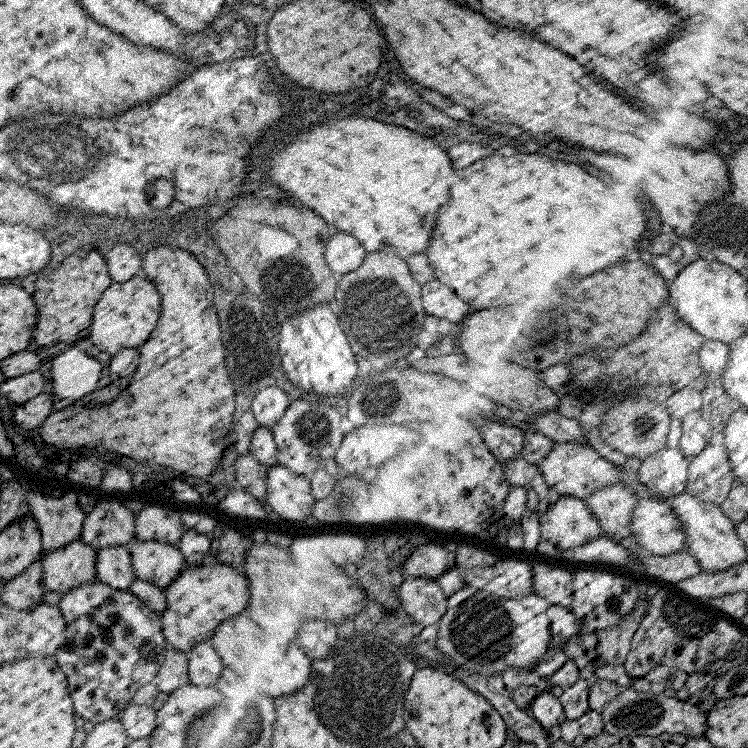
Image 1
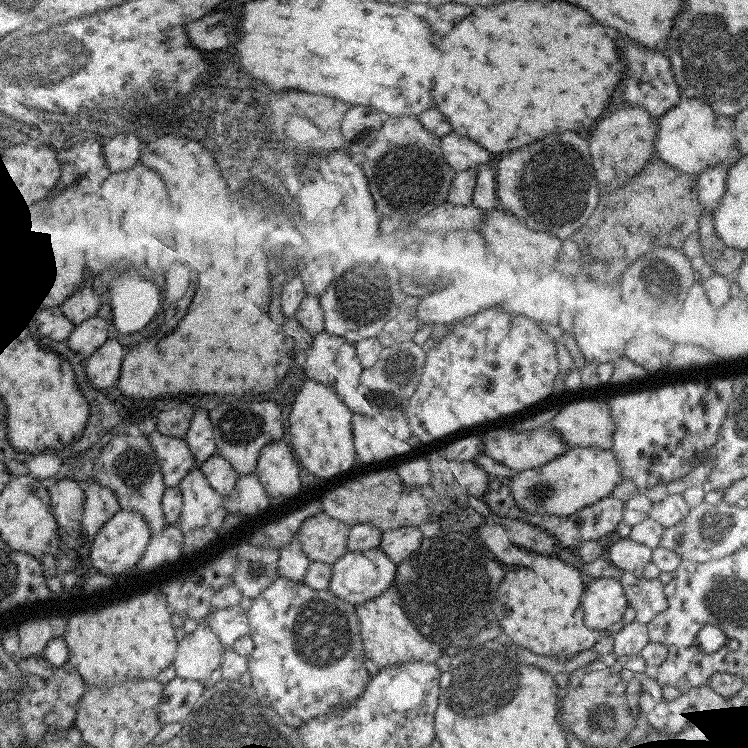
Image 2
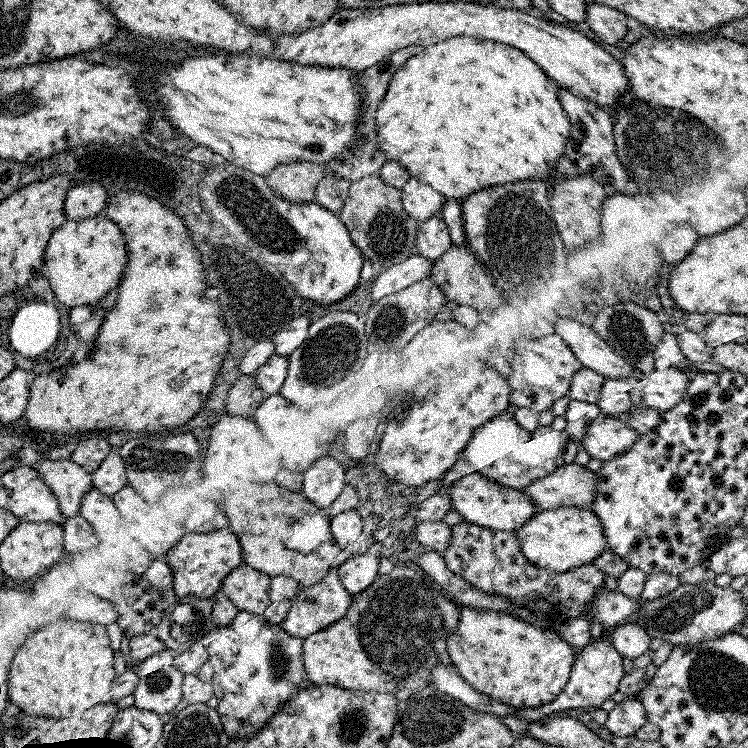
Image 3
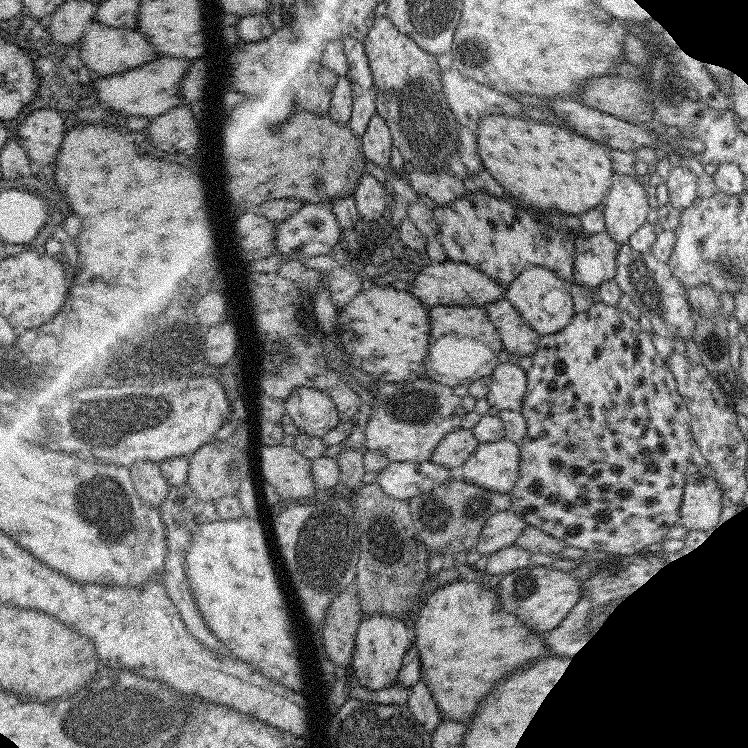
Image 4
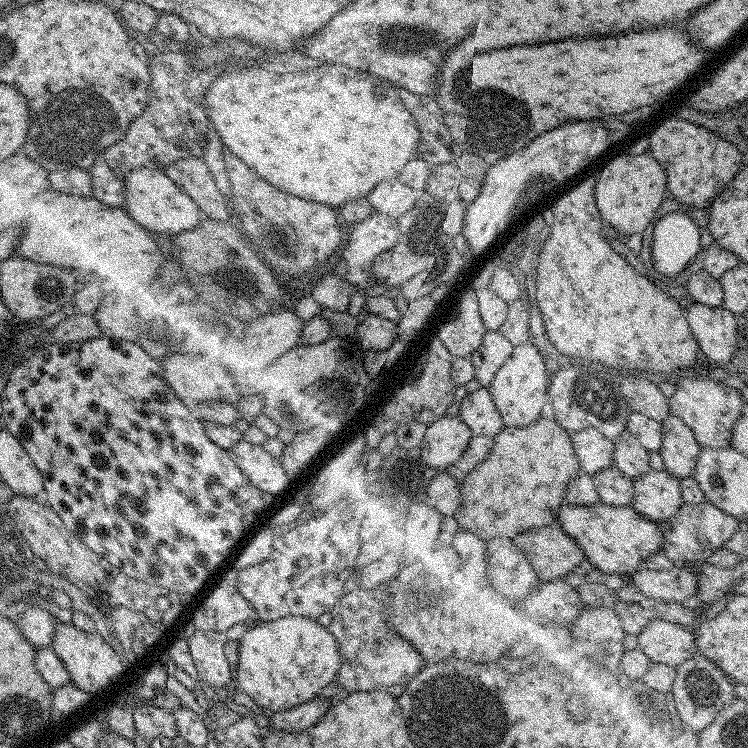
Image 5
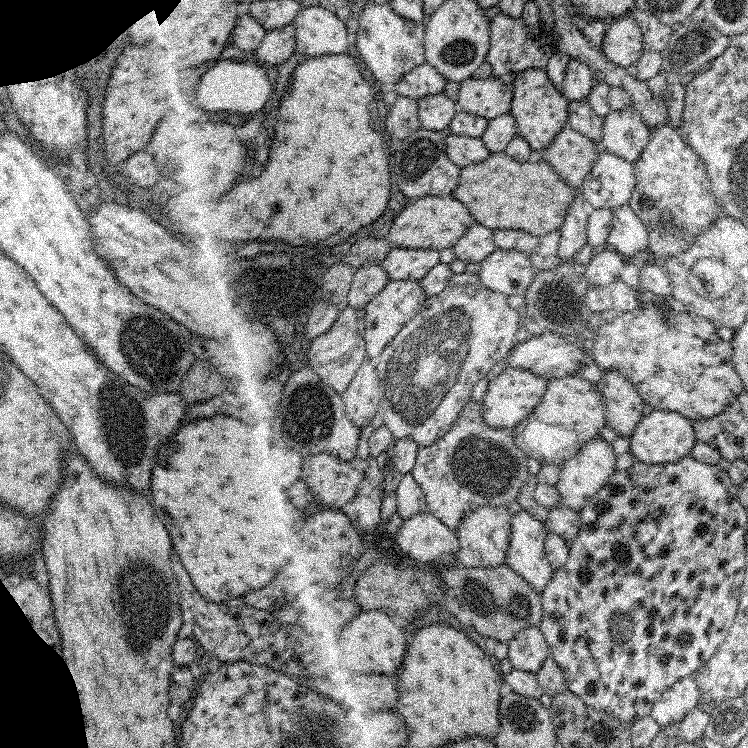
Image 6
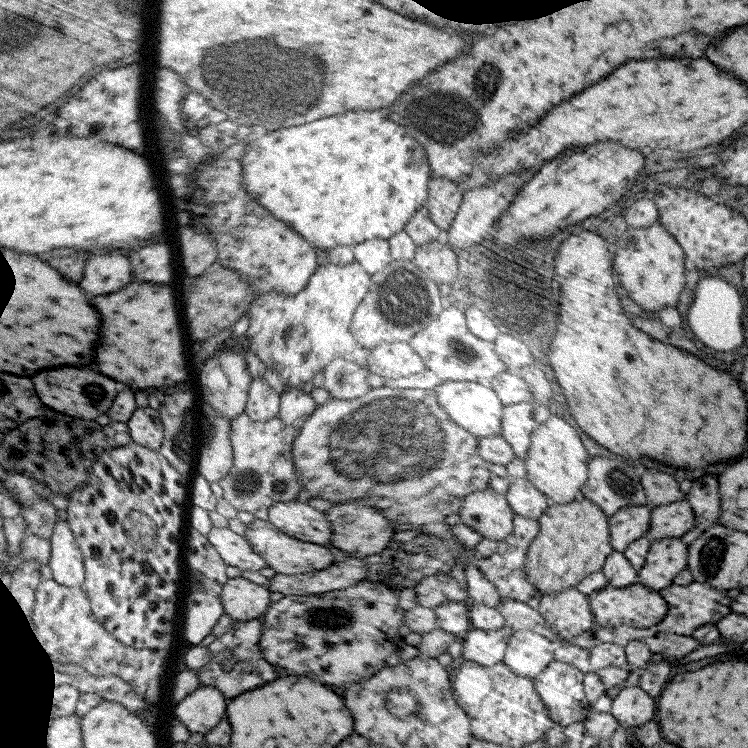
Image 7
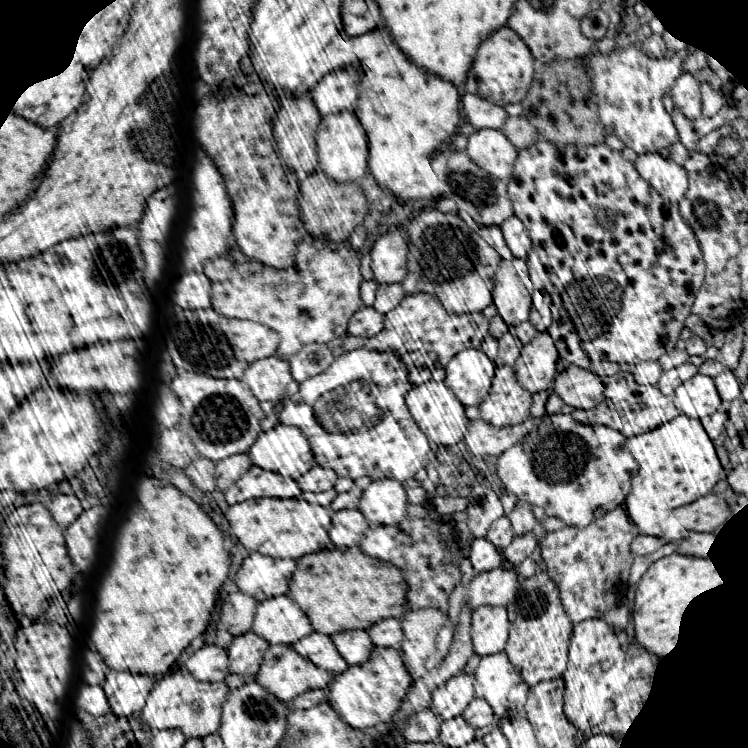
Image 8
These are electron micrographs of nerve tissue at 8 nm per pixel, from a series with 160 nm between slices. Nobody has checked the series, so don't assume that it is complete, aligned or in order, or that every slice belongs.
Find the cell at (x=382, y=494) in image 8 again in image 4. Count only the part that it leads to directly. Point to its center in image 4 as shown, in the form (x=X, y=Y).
(x=311, y=231)

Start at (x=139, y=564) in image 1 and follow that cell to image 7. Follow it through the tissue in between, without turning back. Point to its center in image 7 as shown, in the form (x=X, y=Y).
(x=667, y=558)

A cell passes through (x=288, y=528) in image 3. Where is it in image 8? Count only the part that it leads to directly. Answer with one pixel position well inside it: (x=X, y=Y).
(x=344, y=590)

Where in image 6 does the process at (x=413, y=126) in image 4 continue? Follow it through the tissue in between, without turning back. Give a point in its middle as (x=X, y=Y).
(x=674, y=194)

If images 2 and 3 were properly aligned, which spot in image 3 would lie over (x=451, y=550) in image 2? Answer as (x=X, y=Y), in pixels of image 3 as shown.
(x=411, y=585)

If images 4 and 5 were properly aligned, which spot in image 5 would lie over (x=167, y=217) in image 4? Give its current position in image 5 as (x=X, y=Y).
(x=583, y=325)

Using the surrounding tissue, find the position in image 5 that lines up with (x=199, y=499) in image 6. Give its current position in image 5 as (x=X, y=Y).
(x=340, y=100)

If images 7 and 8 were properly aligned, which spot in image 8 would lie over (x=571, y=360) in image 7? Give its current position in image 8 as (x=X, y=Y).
(x=165, y=501)

